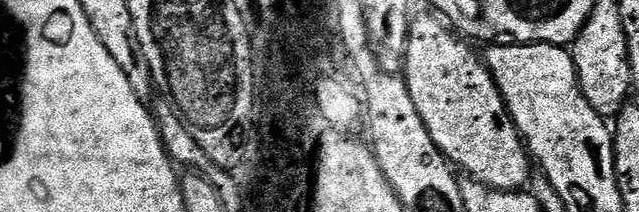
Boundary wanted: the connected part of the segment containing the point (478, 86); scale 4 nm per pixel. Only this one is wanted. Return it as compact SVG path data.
M415 17L411 21L404 77L424 128L459 171L466 170L462 172L494 190L521 191L529 183L532 158L514 127L494 75L440 19Z

